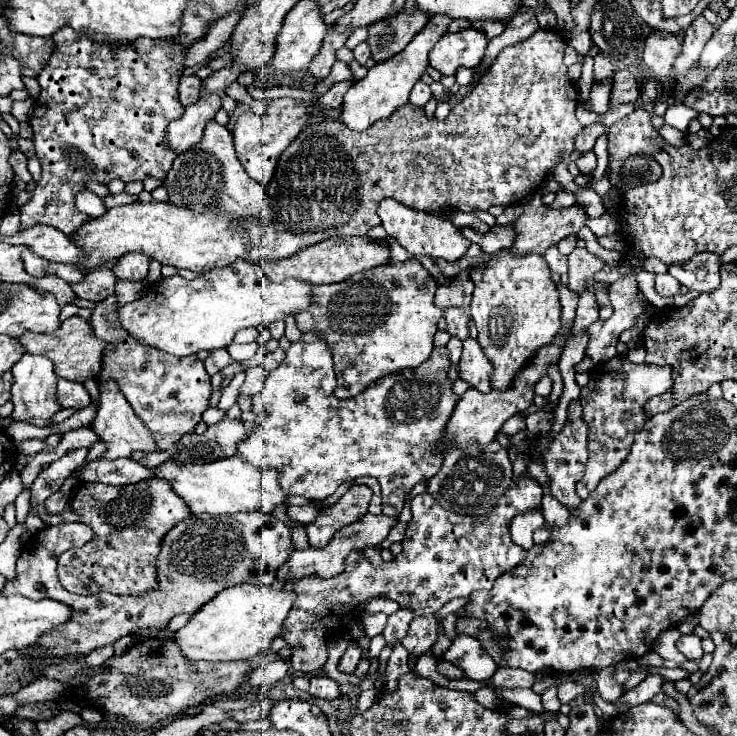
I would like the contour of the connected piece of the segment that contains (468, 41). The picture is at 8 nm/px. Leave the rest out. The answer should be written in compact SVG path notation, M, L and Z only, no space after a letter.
M475 28L445 34L429 52L429 66L443 76L455 76L457 68L477 68L485 56L487 38Z

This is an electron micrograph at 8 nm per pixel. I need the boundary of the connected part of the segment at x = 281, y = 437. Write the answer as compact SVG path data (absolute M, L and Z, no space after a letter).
M305 332L291 344L283 364L269 374L265 390L261 392L261 406L267 416L261 426L239 444L237 454L255 468L275 468L279 472L279 486L283 486L287 494L299 494L309 500L325 500L353 476L373 476L381 484L383 514L399 516L409 490L421 480L433 478L443 464L443 456L439 454L443 442L439 442L439 438L443 438L443 426L447 426L447 418L451 418L451 410L457 402L447 372L447 348L433 348L431 358L423 362L423 366L379 378L379 382L373 382L365 392L353 398L355 404L345 404L333 394L335 372L327 344L315 332Z

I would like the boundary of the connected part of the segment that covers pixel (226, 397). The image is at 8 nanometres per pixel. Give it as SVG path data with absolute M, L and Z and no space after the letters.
M243 372L233 376L231 382L229 382L229 386L223 388L223 396L221 396L221 402L223 402L223 404L233 404L233 402L237 400L237 396L239 396L239 388L241 388L243 380L245 380L245 374L243 374Z

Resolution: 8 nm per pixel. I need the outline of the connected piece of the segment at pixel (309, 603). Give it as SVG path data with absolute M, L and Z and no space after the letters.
M521 474L517 478L513 476L511 486L507 488L507 494L503 494L503 498L499 498L499 502L495 502L495 506L491 508L491 514L487 514L487 516L451 514L451 512L443 510L431 494L423 492L413 498L413 508L411 508L413 520L409 522L405 538L401 542L403 550L391 562L373 566L365 558L363 552L353 550L347 556L345 570L337 578L331 578L331 580L301 578L301 580L285 582L285 590L293 590L297 594L297 600L293 602L293 608L289 610L289 616L287 616L287 622L283 624L283 634L281 634L281 638L291 648L291 660L289 660L291 668L295 672L303 672L303 674L323 668L323 664L327 660L327 640L347 632L349 626L357 620L357 612L359 612L361 604L369 602L371 598L379 598L379 596L389 598L389 600L399 602L403 608L411 610L415 616L429 616L429 614L435 614L445 602L449 602L457 596L467 598L475 590L491 590L497 576L515 568L526 558L527 551L511 540L509 531L511 520L519 514L525 514L531 510L541 510L541 498L543 498L543 492L541 492L539 482L533 480L529 474Z

